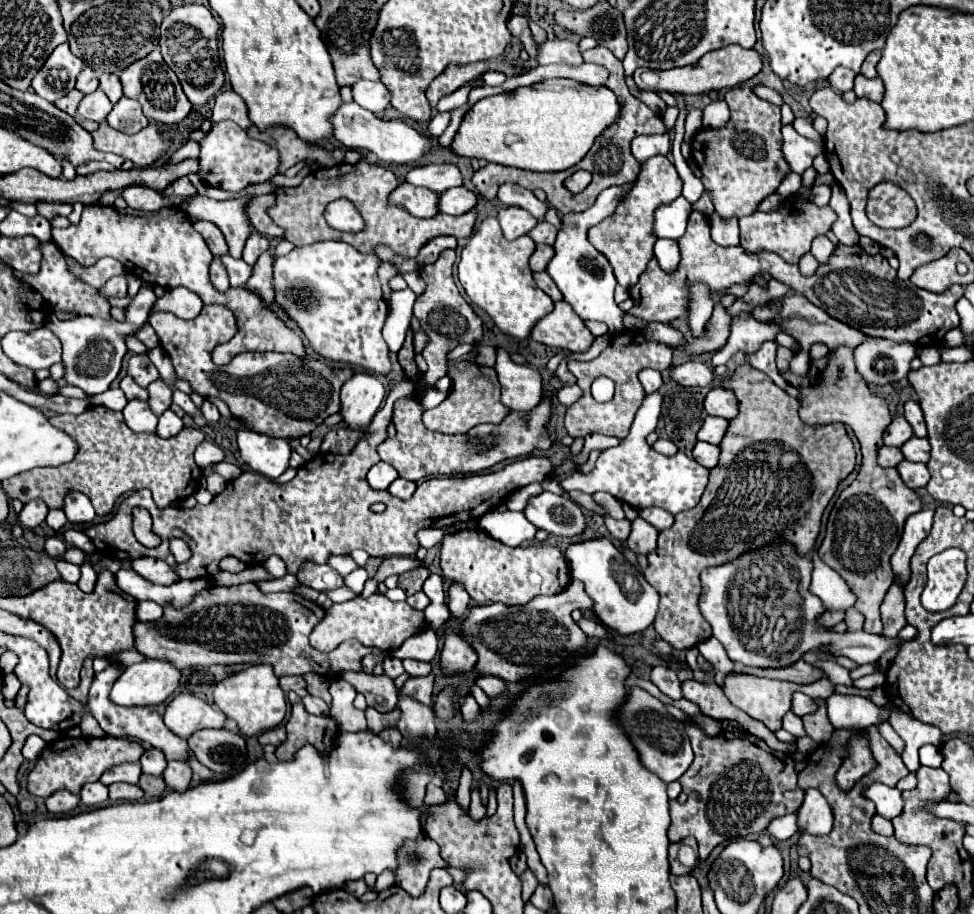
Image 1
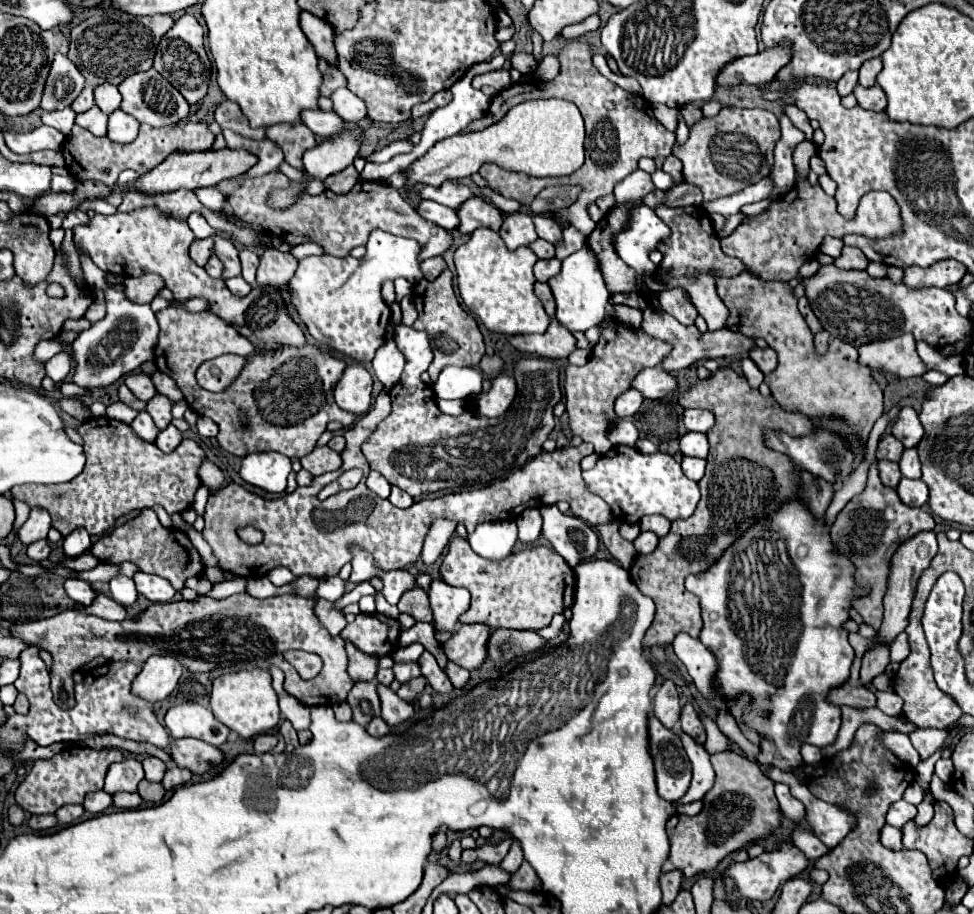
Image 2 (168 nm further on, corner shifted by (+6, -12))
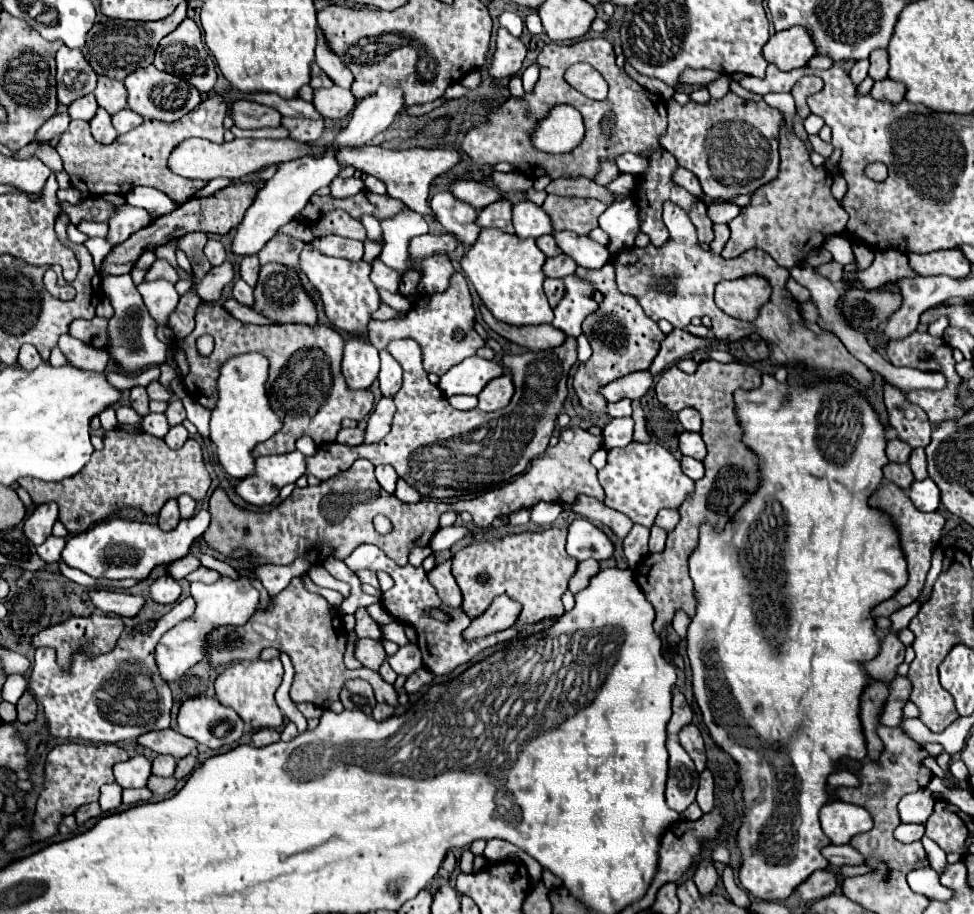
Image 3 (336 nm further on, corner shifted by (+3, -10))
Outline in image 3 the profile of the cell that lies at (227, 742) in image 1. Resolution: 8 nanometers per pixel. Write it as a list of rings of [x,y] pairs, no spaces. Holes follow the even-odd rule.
[[[172,728],[166,730],[156,730],[156,732],[148,732],[146,736],[140,736],[136,740],[140,746],[150,748],[158,754],[170,754],[176,760],[188,756],[188,754],[196,754],[196,742]]]

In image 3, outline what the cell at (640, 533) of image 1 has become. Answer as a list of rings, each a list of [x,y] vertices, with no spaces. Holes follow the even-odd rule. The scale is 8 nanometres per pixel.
[[[658,526],[650,528],[650,552],[662,552],[666,544],[666,532]]]

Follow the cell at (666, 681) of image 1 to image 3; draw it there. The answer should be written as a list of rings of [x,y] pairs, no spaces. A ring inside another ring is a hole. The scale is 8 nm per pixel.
[[[674,692],[672,696],[672,718],[668,722],[668,734],[678,734],[686,724],[692,722],[692,710],[682,692]]]

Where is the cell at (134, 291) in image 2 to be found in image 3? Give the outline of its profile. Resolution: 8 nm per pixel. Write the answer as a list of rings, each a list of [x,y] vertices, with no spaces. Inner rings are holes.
[[[156,260],[148,270],[146,270],[146,282],[150,280],[168,280],[172,284],[178,282],[178,274],[174,272],[174,268],[170,268],[170,264],[166,264],[166,260]]]

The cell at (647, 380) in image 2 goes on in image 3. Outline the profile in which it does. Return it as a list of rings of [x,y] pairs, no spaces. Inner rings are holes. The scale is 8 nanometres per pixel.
[[[642,370],[642,372],[632,372],[628,376],[622,376],[620,380],[614,380],[610,384],[606,384],[602,388],[602,394],[606,396],[608,402],[618,402],[622,398],[642,398],[650,392],[654,380],[652,380],[652,372],[650,370]]]

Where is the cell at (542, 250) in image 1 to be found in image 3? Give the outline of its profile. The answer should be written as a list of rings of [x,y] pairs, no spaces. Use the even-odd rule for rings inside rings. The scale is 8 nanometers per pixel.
[[[558,254],[554,258],[546,258],[546,262],[544,262],[544,274],[548,278],[564,278],[568,274],[574,274],[576,268],[578,268],[576,262],[564,254]]]

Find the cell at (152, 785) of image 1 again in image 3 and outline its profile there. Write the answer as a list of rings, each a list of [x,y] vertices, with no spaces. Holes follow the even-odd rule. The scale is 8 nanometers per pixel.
[[[150,776],[148,778],[148,788],[156,794],[156,796],[166,796],[168,792],[172,792],[176,786],[174,778],[158,778],[158,776]]]

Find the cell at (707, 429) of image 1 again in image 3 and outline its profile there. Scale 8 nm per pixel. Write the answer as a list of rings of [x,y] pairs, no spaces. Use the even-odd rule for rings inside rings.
[[[684,432],[680,436],[680,450],[684,456],[692,456],[696,460],[706,458],[706,444],[704,444],[700,432]]]

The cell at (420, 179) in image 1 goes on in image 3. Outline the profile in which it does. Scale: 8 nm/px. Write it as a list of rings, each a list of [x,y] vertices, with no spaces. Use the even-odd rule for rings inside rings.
[[[458,178],[458,180],[452,182],[450,194],[456,196],[458,200],[462,200],[462,202],[474,206],[476,210],[480,210],[482,206],[488,206],[488,204],[492,204],[492,202],[502,198],[502,194],[496,188],[488,188],[482,182],[464,180],[464,178]]]

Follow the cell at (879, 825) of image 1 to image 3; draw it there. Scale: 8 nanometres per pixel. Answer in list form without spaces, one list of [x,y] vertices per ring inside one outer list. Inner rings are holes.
[[[900,824],[894,830],[894,838],[900,842],[916,842],[924,836],[924,826],[922,824]]]

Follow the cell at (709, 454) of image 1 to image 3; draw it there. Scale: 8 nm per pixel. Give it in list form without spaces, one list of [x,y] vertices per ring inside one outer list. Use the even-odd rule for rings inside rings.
[[[690,456],[682,458],[682,470],[692,480],[700,480],[704,476],[704,464],[700,460],[696,460],[696,458],[690,458]]]

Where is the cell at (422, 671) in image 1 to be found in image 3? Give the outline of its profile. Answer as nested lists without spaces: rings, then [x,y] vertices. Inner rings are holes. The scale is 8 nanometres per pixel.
[[[416,644],[402,646],[394,656],[388,656],[388,664],[392,666],[392,670],[396,674],[402,674],[402,676],[410,676],[412,672],[416,672],[418,668],[424,666],[420,650]]]

